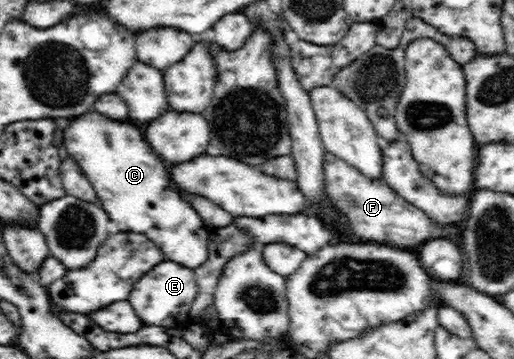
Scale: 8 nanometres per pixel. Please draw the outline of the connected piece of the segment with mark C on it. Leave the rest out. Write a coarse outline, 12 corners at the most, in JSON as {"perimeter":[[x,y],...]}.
{"perimeter":[[97,112],[59,140],[113,230],[208,259],[208,226],[135,126]]}

